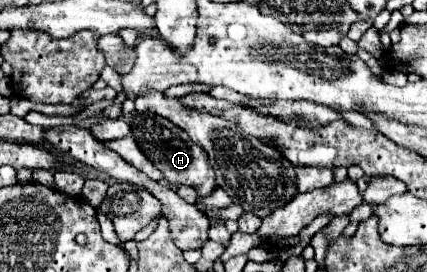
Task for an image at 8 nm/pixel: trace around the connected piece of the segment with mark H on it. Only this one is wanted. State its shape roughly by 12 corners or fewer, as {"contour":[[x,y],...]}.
{"contour":[[137,113],[131,133],[171,185],[217,189],[207,153],[171,121]]}

